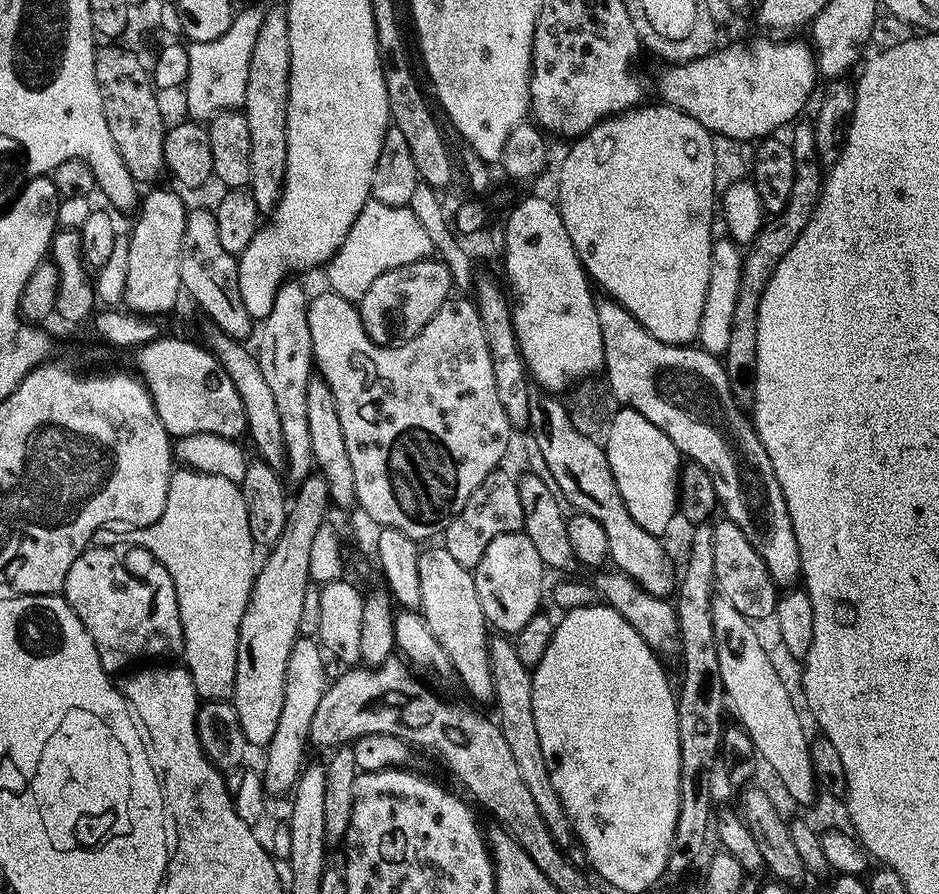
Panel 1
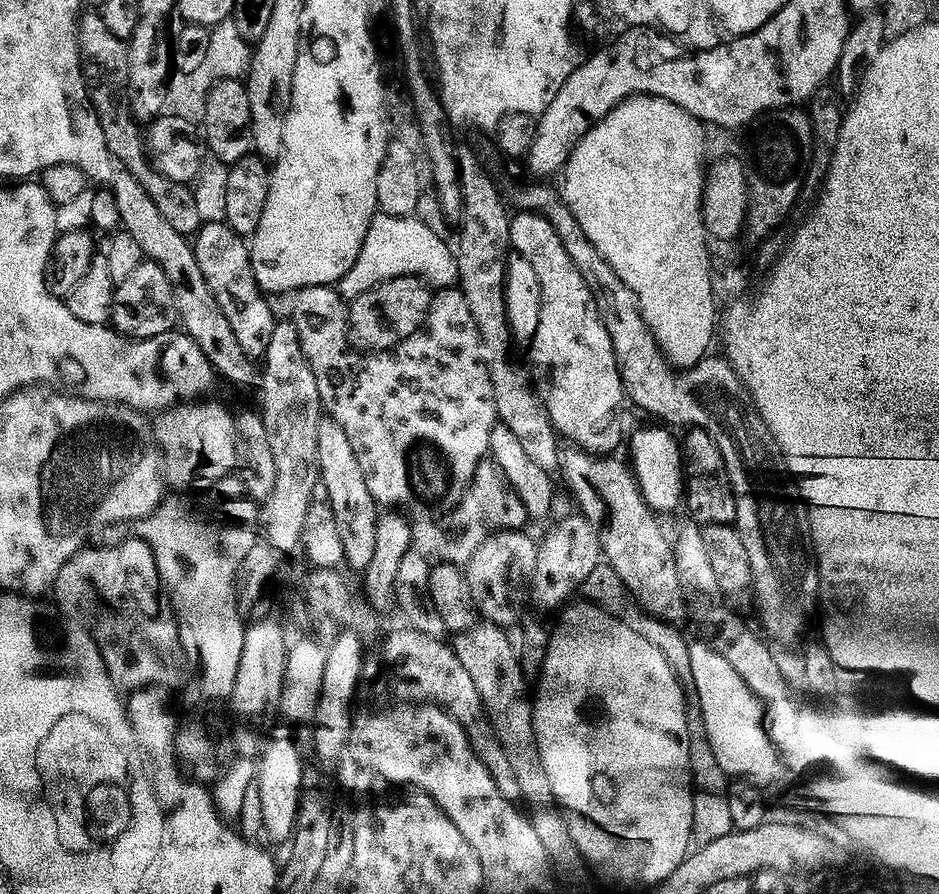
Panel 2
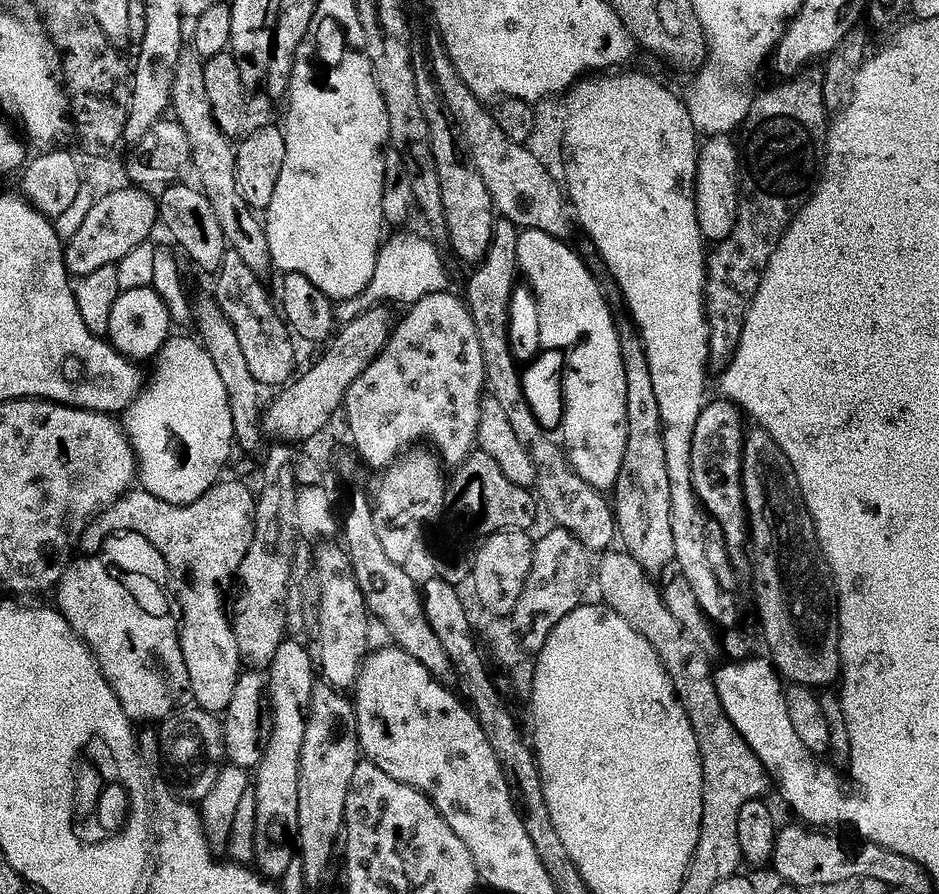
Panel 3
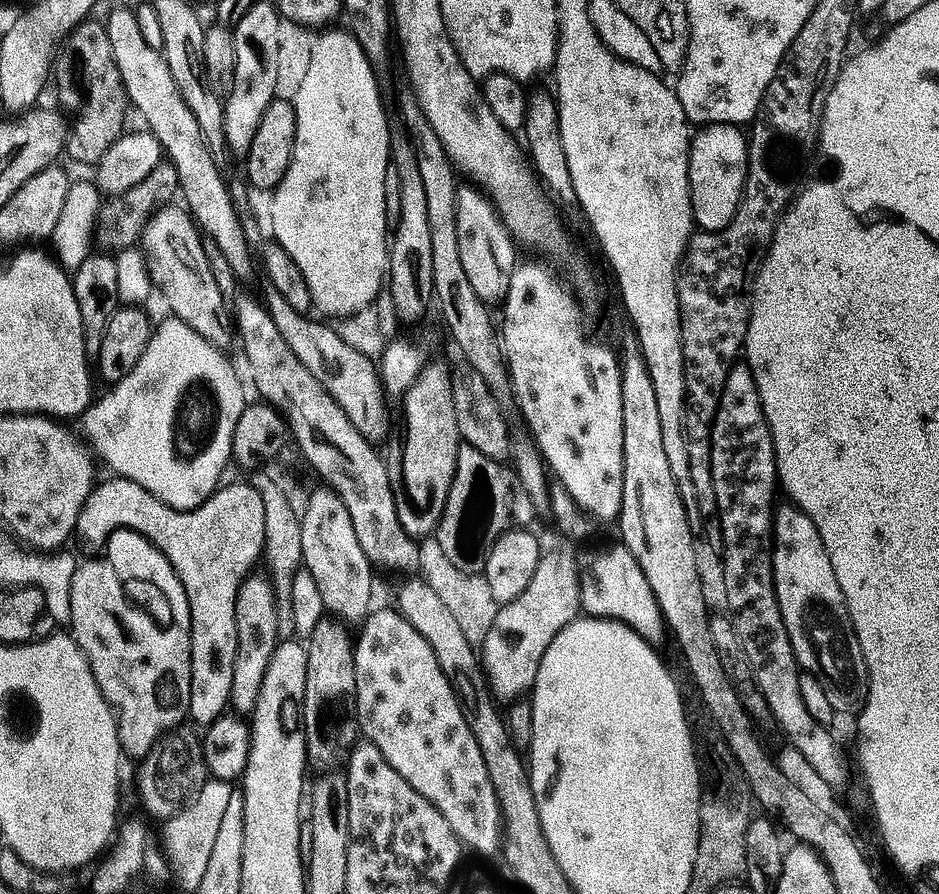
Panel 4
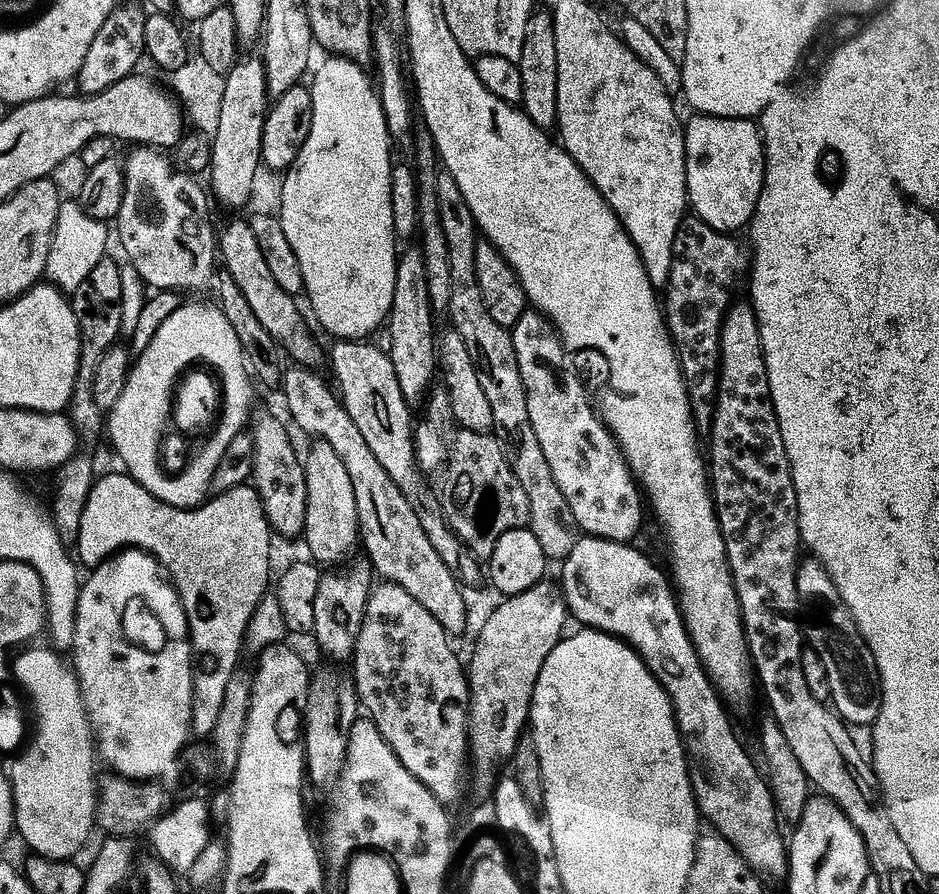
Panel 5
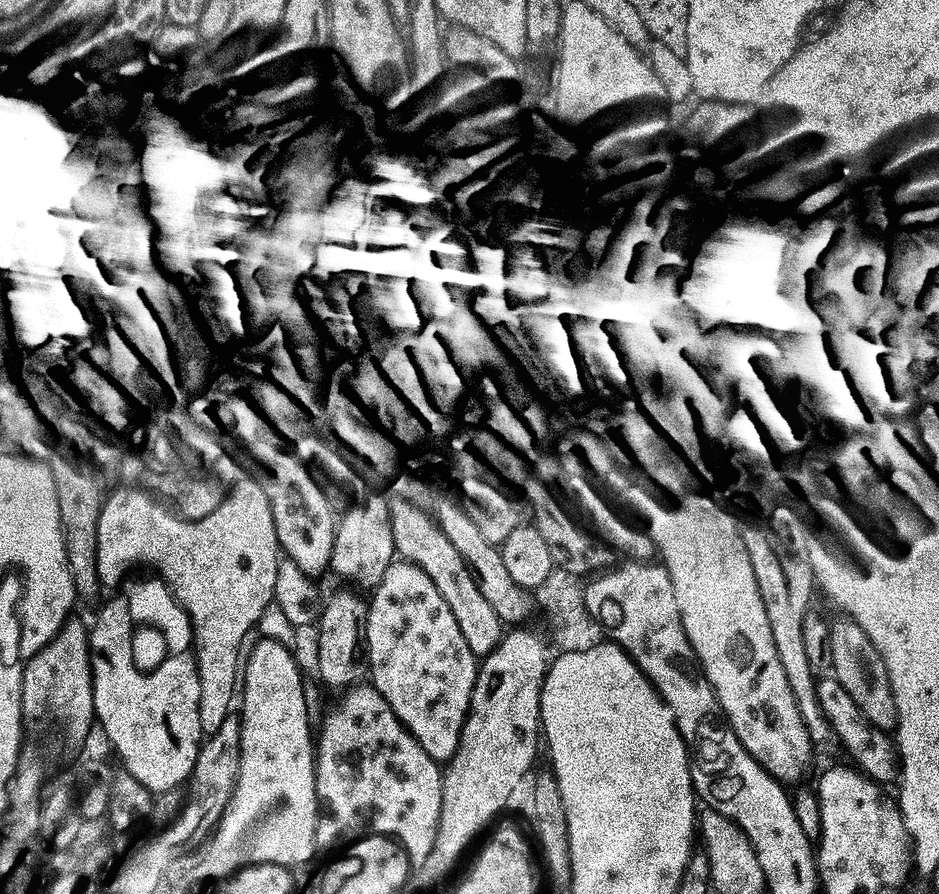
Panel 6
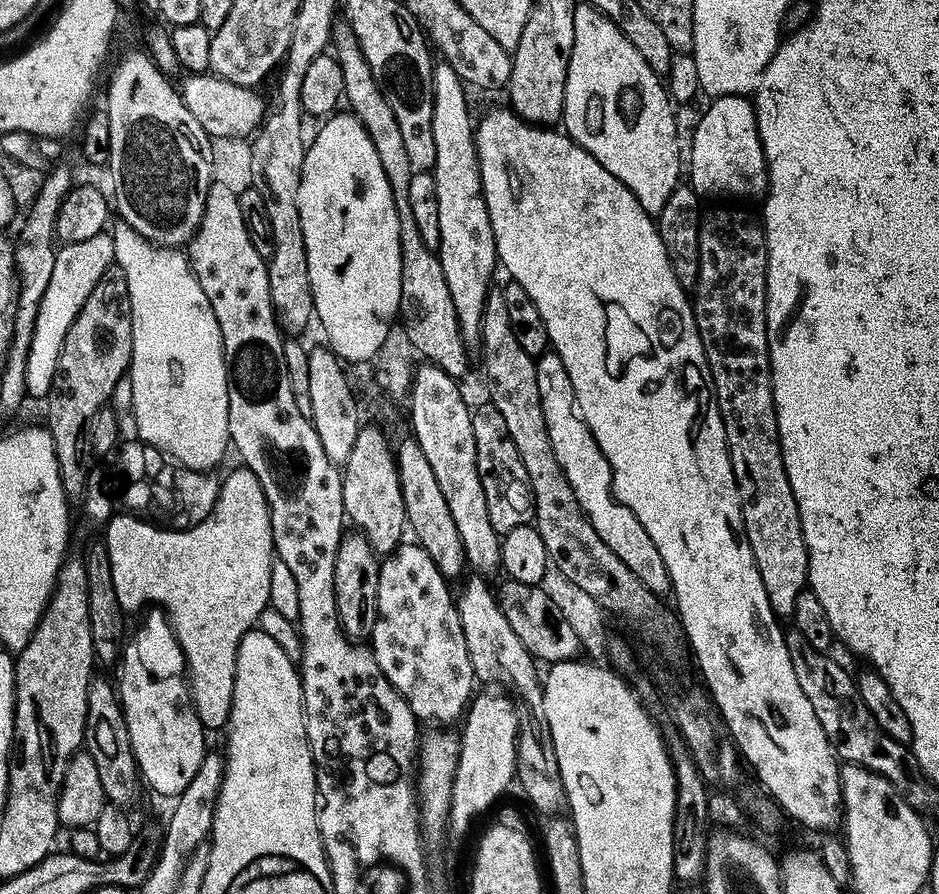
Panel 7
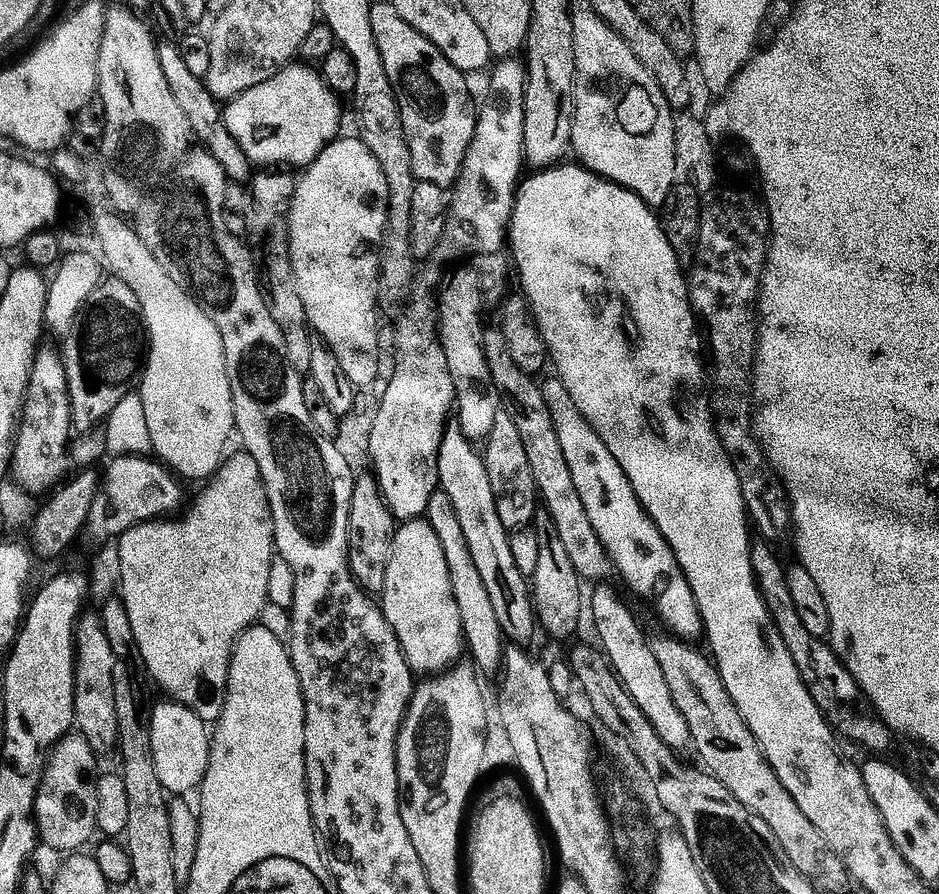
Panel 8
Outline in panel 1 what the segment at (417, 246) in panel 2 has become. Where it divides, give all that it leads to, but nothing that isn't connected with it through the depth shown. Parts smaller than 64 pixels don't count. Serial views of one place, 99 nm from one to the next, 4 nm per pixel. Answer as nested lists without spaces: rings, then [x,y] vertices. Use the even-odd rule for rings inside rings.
[[[371,199],[354,222],[346,242],[340,247],[339,254],[328,261],[327,287],[342,298],[359,302],[366,290],[370,290],[370,286],[374,286],[374,282],[382,278],[382,274],[427,260],[433,252],[425,227],[410,207],[382,206],[382,202]]]

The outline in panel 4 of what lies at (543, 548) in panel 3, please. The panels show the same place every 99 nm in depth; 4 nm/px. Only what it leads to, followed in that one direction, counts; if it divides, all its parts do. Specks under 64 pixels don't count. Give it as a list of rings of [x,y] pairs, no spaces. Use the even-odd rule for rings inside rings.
[[[545,551],[538,562],[538,570],[534,570],[534,578],[530,578],[530,586],[522,590],[518,598],[509,604],[503,605],[493,628],[482,639],[482,665],[488,678],[488,686],[497,701],[515,701],[525,694],[531,693],[536,687],[538,670],[542,666],[542,658],[546,658],[546,650],[550,650],[550,642],[566,626],[570,626],[581,615],[580,581],[582,568],[576,565],[576,560],[568,552]]]

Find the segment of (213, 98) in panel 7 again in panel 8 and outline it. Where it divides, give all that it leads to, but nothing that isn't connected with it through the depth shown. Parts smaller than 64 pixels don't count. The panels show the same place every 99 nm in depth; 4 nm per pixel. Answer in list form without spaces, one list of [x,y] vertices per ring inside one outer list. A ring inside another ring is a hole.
[[[300,63],[289,64],[274,74],[274,78],[238,94],[223,105],[226,129],[237,139],[253,165],[306,170],[328,144],[341,135],[341,97],[329,90],[315,67],[307,68]]]

